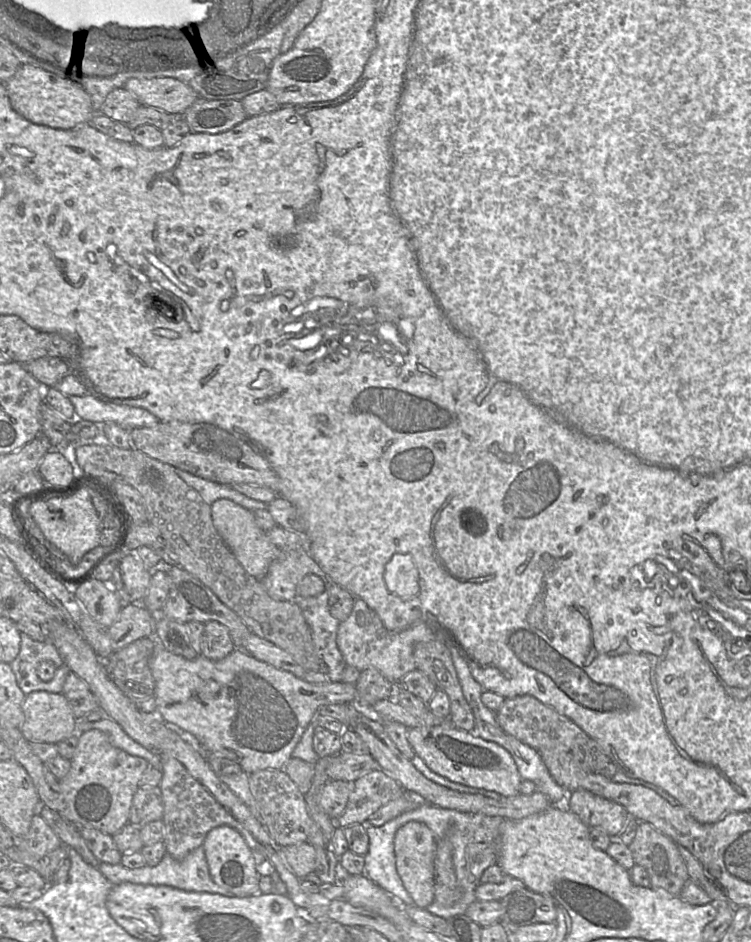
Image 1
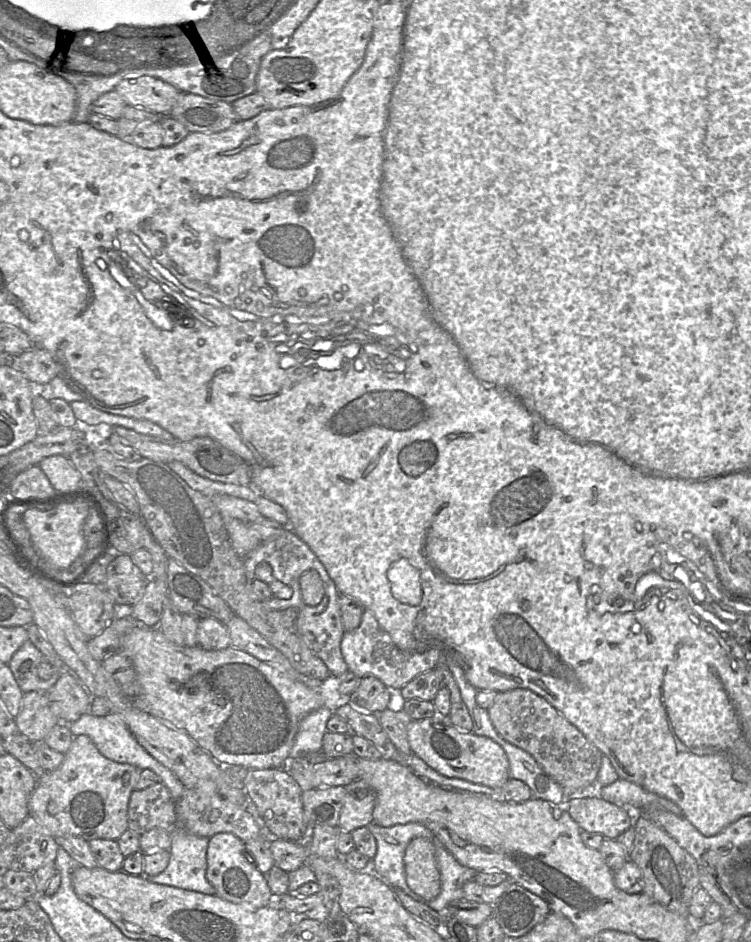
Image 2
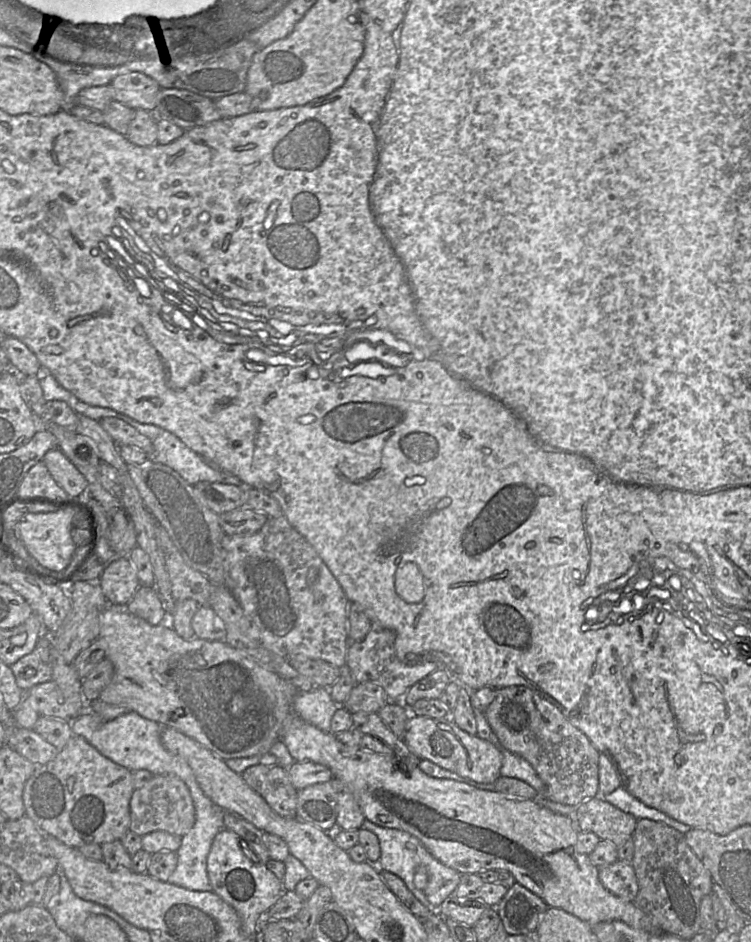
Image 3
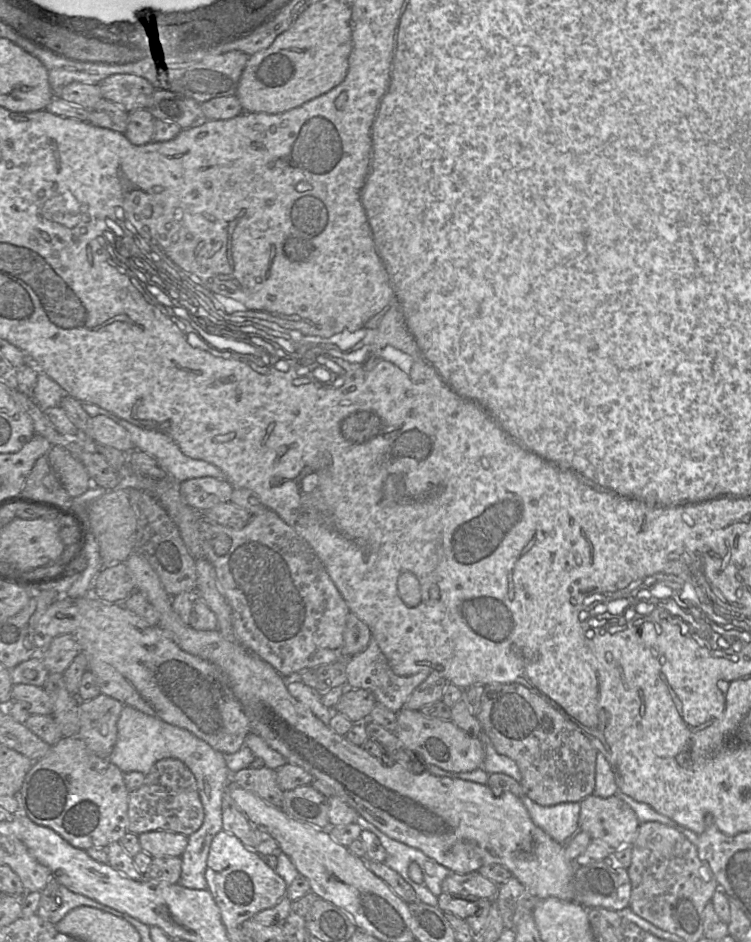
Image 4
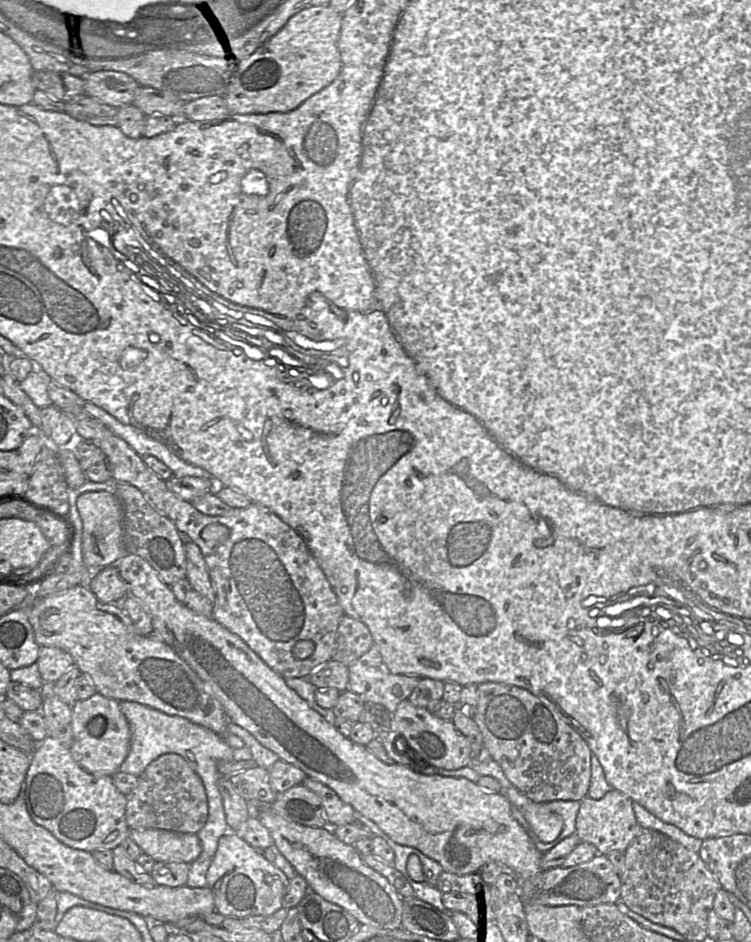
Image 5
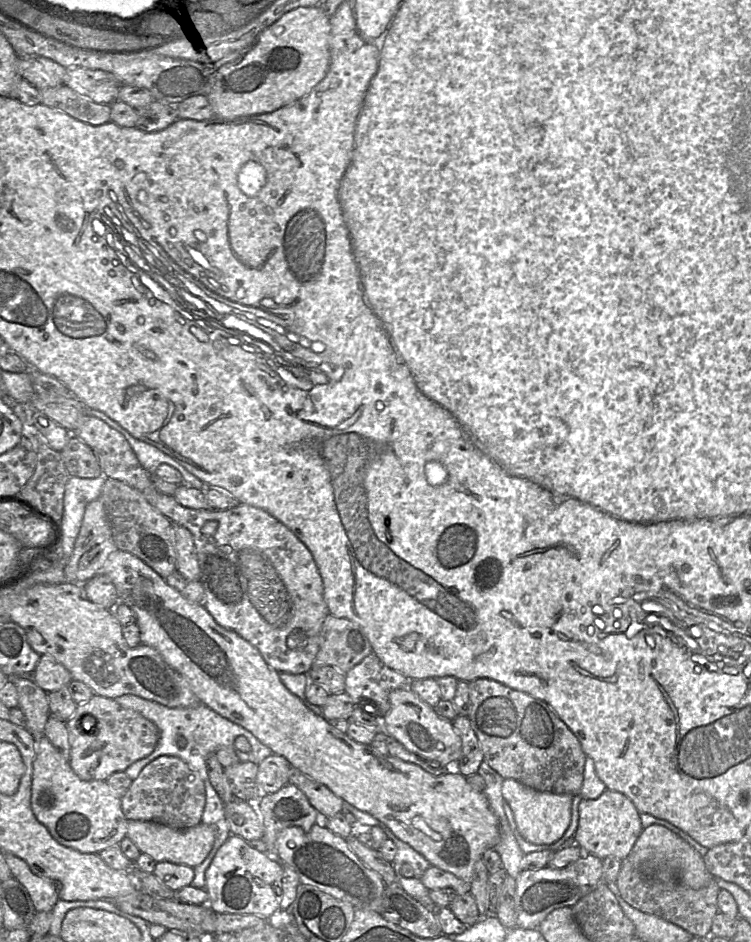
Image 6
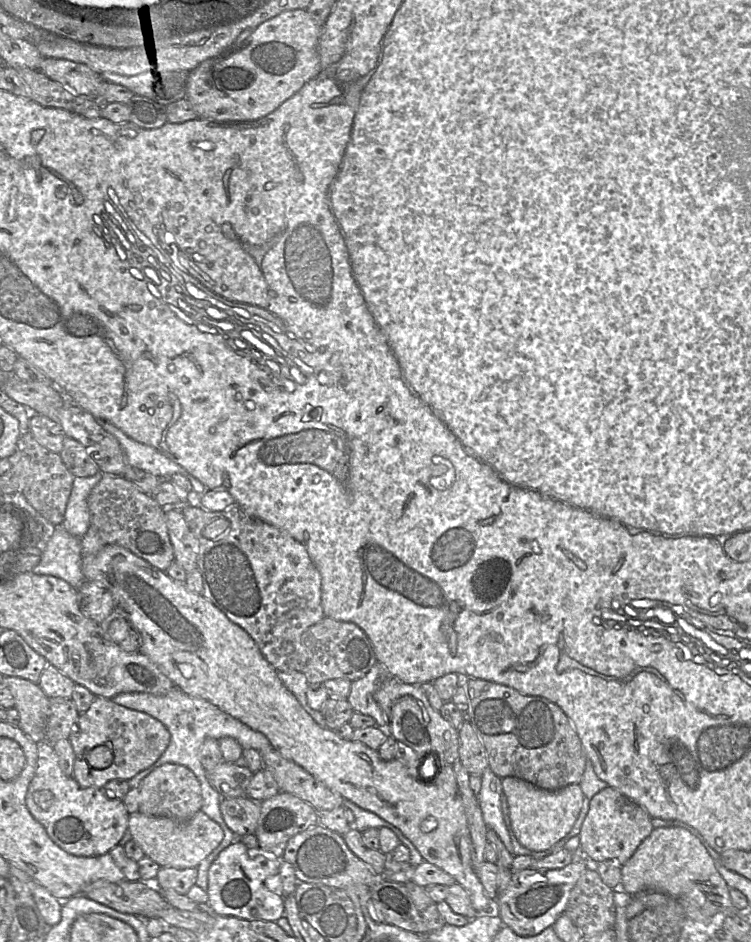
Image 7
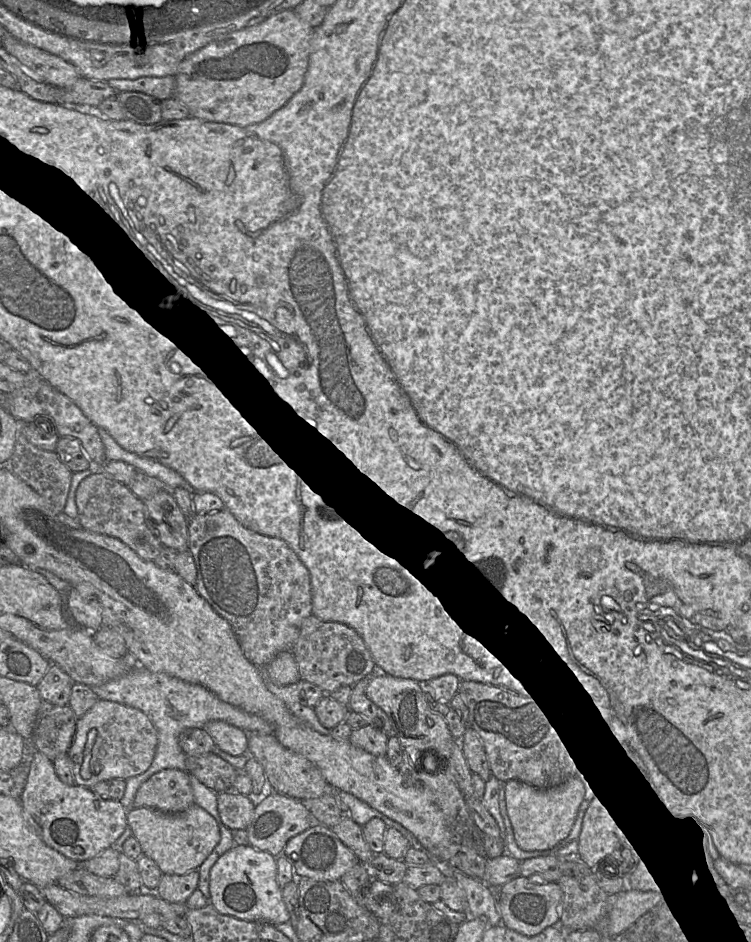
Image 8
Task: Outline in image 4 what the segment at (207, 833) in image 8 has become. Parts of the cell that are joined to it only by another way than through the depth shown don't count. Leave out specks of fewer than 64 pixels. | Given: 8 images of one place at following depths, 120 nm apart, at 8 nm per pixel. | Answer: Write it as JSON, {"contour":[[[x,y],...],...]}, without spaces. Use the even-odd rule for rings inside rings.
{"contour":[[[165,830],[143,832],[138,836],[141,851],[152,858],[182,856],[188,843],[188,836]]]}

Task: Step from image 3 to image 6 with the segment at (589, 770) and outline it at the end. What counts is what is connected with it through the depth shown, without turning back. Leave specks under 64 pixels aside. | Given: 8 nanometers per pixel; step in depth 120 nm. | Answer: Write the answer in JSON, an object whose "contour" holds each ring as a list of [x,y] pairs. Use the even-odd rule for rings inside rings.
{"contour":[[[478,678],[469,682],[469,695],[471,700],[471,712],[469,714],[469,720],[478,737],[483,755],[484,761],[489,766],[499,773],[504,779],[514,779],[521,784],[544,792],[550,792],[555,794],[571,794],[577,795],[582,787],[584,778],[584,765],[587,755],[582,750],[580,741],[575,734],[567,727],[567,725],[557,716],[554,710],[545,701],[535,698],[525,692],[512,689],[498,681],[487,678]]]}

